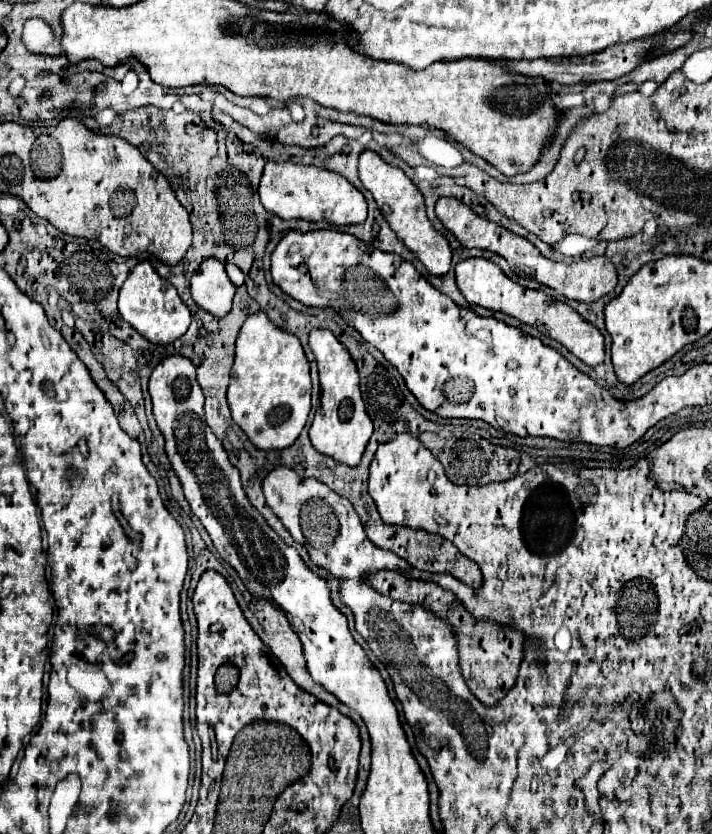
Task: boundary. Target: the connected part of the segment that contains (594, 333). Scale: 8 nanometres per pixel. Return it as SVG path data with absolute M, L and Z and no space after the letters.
M485 258L461 260L455 266L455 274L457 274L457 286L469 304L479 304L483 308L513 316L513 318L521 320L523 324L537 326L539 330L543 330L553 340L561 342L571 354L575 354L589 366L597 366L603 362L603 356L605 356L603 334L593 324L583 320L579 316L579 312L575 312L569 304L565 304L561 300L553 300L545 292L523 288L521 284L509 280L497 264L493 264L491 260L485 260Z

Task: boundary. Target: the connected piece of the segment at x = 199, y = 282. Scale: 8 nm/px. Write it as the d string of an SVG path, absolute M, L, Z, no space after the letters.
M215 258L203 260L191 276L193 300L215 318L223 318L229 314L233 294L235 286L225 272L225 264Z

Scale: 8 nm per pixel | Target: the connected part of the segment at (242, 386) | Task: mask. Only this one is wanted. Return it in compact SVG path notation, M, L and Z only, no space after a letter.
M265 312L251 314L237 336L227 400L233 420L261 450L289 448L307 424L311 410L309 362L299 338L277 328Z

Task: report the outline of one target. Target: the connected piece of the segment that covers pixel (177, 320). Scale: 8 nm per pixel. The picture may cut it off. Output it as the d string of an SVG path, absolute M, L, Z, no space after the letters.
M149 262L137 264L127 280L121 286L119 292L119 314L123 320L127 320L143 338L147 338L153 344L171 344L177 338L181 338L189 324L191 324L191 312L185 306L185 302L179 298L177 290L167 282L161 280L161 276L153 270Z

